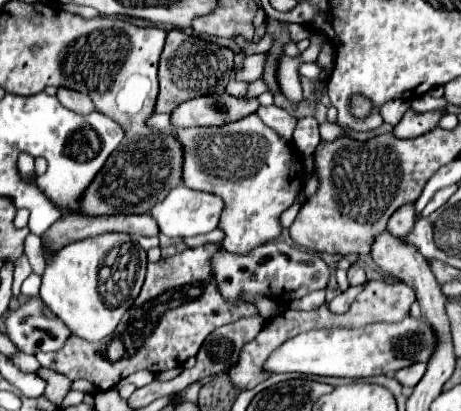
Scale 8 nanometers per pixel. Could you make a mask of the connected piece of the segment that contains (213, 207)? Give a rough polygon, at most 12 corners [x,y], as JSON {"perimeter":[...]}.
{"perimeter":[[181,184],[149,210],[161,234],[215,230],[221,198]]}

